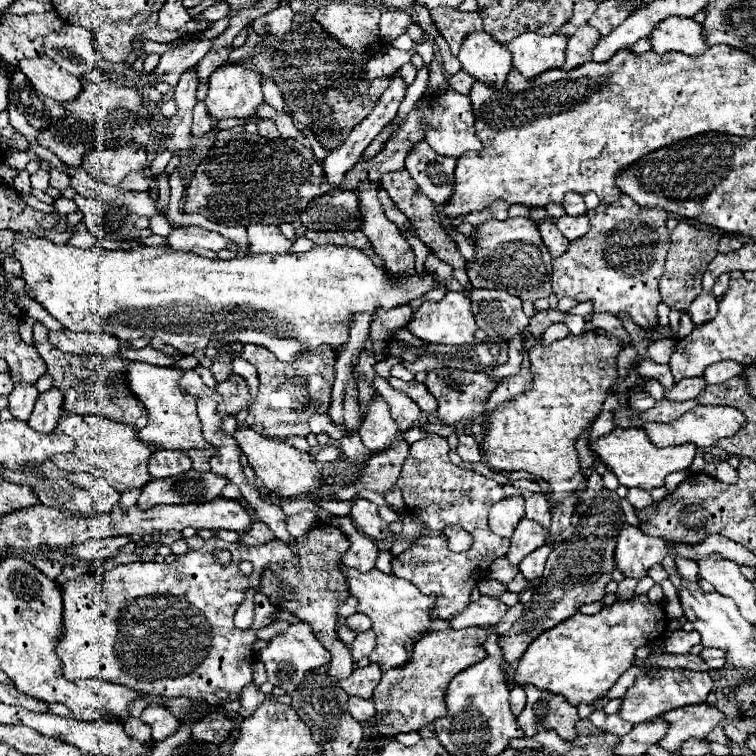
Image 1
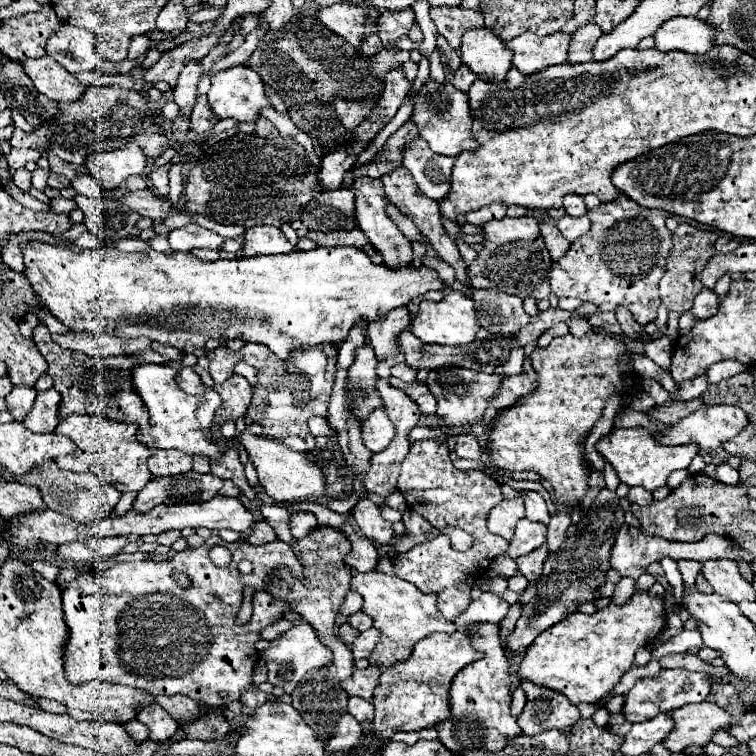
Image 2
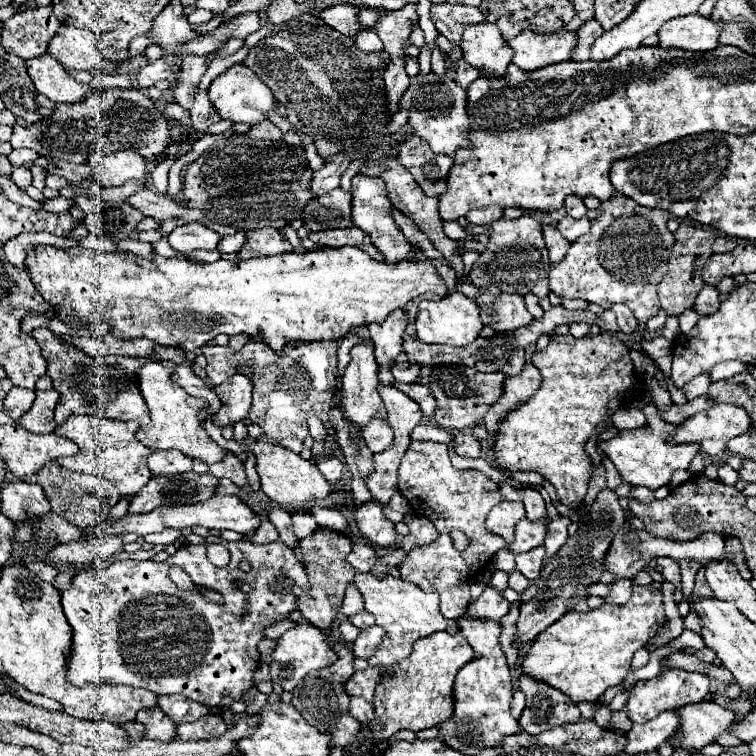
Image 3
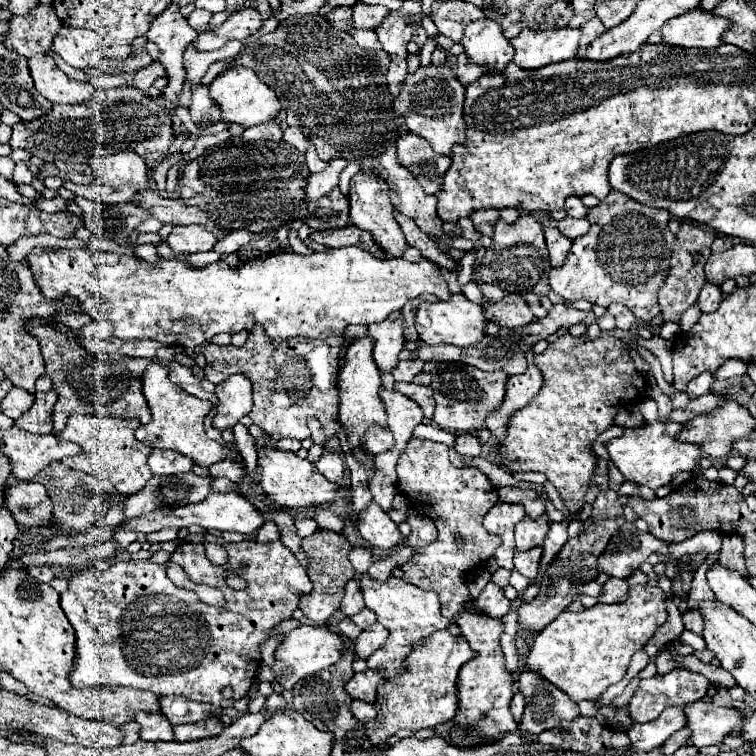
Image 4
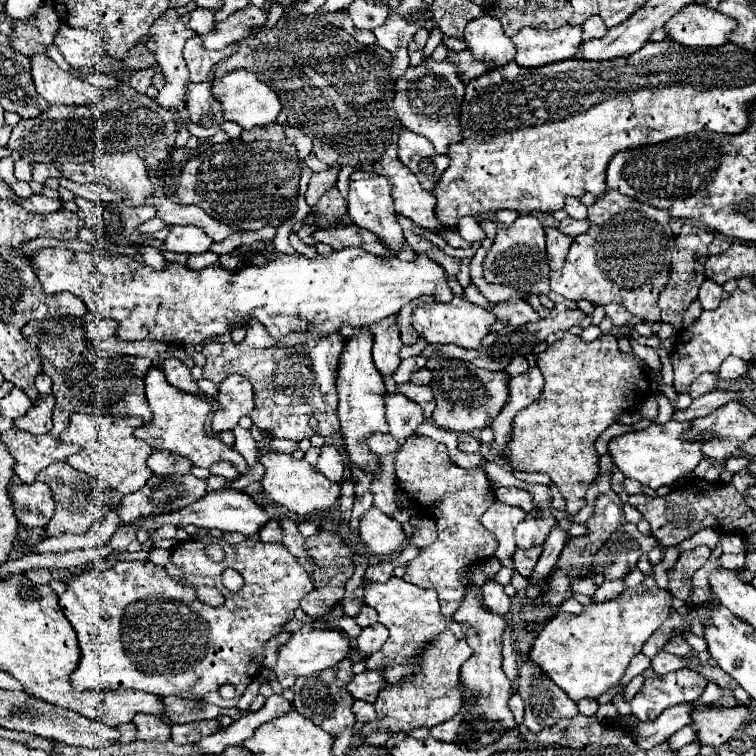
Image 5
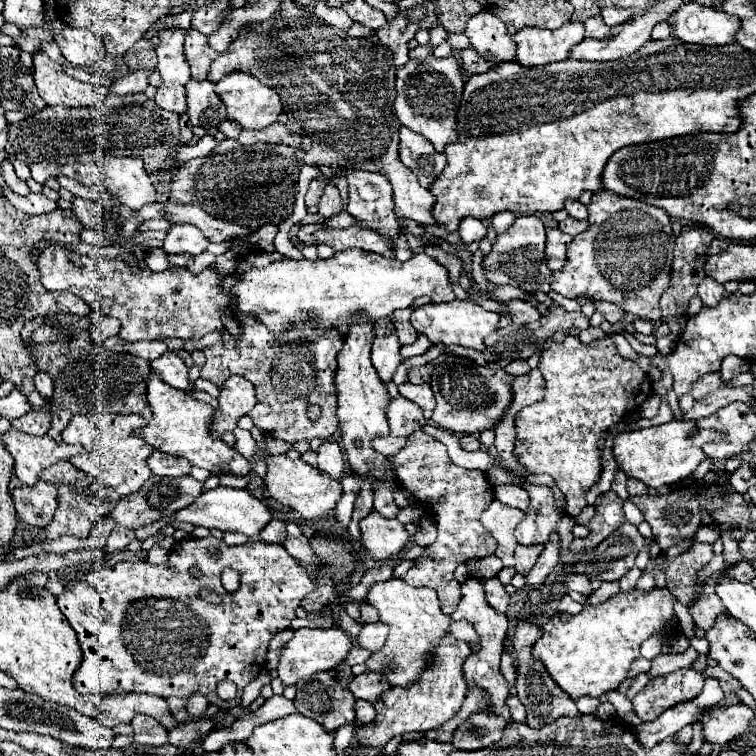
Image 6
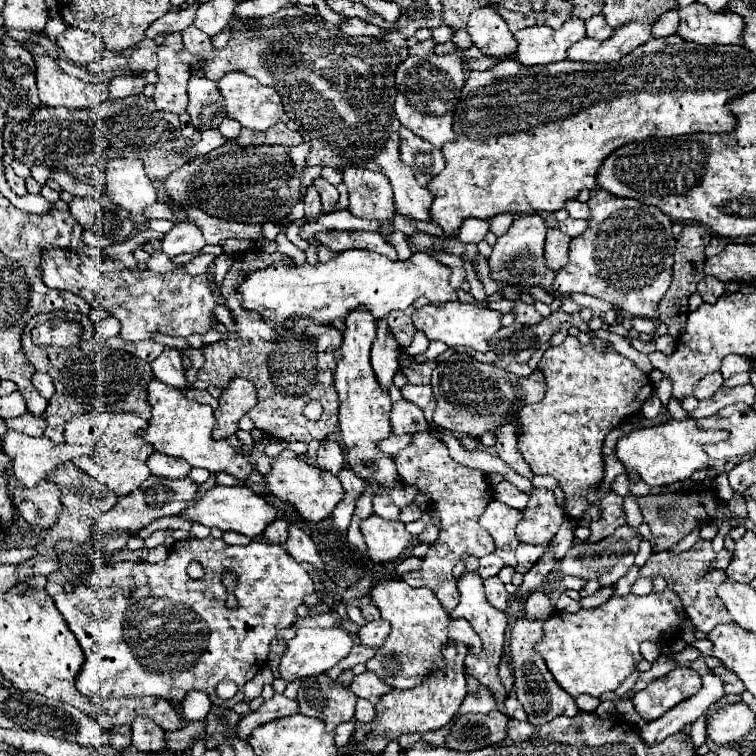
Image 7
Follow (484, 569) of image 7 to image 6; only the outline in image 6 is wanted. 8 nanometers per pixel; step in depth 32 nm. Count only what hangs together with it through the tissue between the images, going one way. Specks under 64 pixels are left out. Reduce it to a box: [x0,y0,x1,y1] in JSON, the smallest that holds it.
[480,556,502,578]

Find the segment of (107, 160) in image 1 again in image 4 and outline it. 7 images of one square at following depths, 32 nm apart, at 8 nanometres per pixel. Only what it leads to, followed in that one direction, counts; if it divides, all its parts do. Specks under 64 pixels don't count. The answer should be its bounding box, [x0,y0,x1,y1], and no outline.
[88,150,150,190]

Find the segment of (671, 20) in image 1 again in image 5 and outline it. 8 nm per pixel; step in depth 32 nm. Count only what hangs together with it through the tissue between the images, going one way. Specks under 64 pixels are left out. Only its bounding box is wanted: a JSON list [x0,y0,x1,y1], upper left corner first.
[664,4,736,48]

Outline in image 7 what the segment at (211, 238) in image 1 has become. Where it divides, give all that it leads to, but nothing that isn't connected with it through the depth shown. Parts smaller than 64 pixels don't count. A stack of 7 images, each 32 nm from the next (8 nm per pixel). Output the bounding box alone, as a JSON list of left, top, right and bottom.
[162,222,206,256]

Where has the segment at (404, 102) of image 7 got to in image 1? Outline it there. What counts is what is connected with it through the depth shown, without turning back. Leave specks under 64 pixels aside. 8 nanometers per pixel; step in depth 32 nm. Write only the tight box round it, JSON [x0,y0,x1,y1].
[420,88,482,158]

